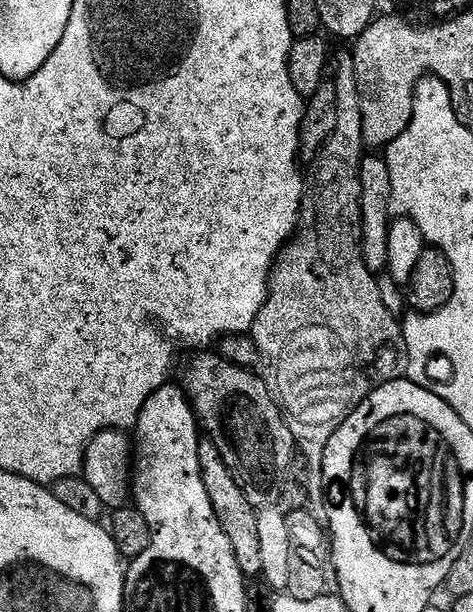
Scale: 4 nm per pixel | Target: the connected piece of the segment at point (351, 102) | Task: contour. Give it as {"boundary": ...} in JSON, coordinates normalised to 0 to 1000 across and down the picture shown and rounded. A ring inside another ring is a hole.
{"boundary":[[[740,82],[725,83],[717,98],[704,103],[704,134],[712,145],[712,211],[704,211],[704,224],[677,243],[655,268],[658,281],[645,286],[641,309],[641,333],[632,350],[632,368],[624,373],[624,382],[615,386],[605,404],[590,412],[590,422],[581,425],[581,435],[573,440],[573,462],[564,469],[564,490],[543,511],[539,528],[526,542],[529,551],[541,559],[550,572],[550,590],[560,618],[579,641],[584,658],[598,670],[598,686],[611,694],[611,701],[624,716],[630,742],[641,743],[641,757],[660,763],[664,770],[681,771],[687,734],[696,727],[696,714],[712,708],[723,691],[755,670],[780,649],[784,639],[795,639],[810,626],[829,626],[833,619],[850,619],[865,606],[865,560],[863,549],[852,544],[850,526],[816,505],[805,489],[801,458],[772,433],[767,418],[767,350],[763,348],[763,270],[772,258],[772,235],[767,232],[767,198],[763,194],[763,152],[755,152],[755,119],[751,118],[751,98]]]}

